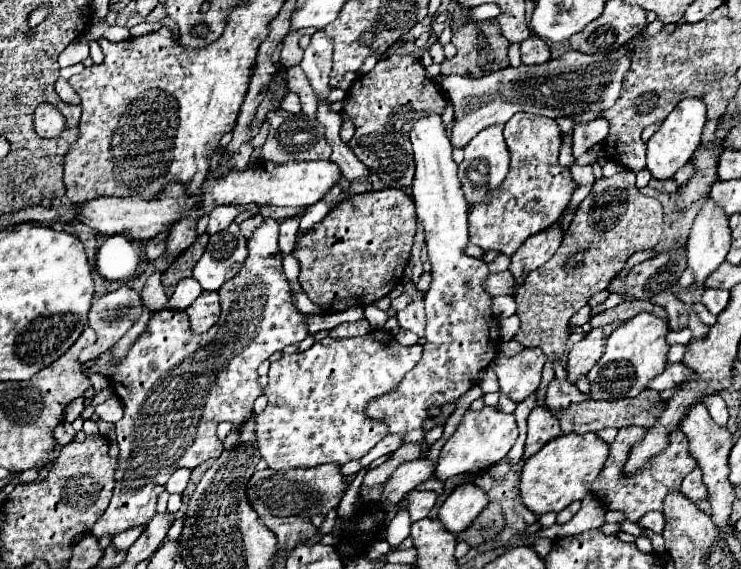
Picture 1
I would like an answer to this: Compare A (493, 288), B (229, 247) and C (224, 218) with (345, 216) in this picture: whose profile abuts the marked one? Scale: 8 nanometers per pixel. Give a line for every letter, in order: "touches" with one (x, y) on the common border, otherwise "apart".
A: apart
B: apart
C: apart

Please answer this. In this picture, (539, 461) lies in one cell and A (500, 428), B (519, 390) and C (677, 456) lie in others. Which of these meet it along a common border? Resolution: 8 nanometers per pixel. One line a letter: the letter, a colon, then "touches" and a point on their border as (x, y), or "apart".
A: apart
B: apart
C: touches (601, 469)

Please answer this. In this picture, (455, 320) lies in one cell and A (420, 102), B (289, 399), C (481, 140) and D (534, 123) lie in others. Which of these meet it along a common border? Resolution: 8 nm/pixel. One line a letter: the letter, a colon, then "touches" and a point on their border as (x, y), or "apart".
A: touches (411, 145)
B: touches (387, 392)
C: touches (461, 187)
D: touches (468, 224)

